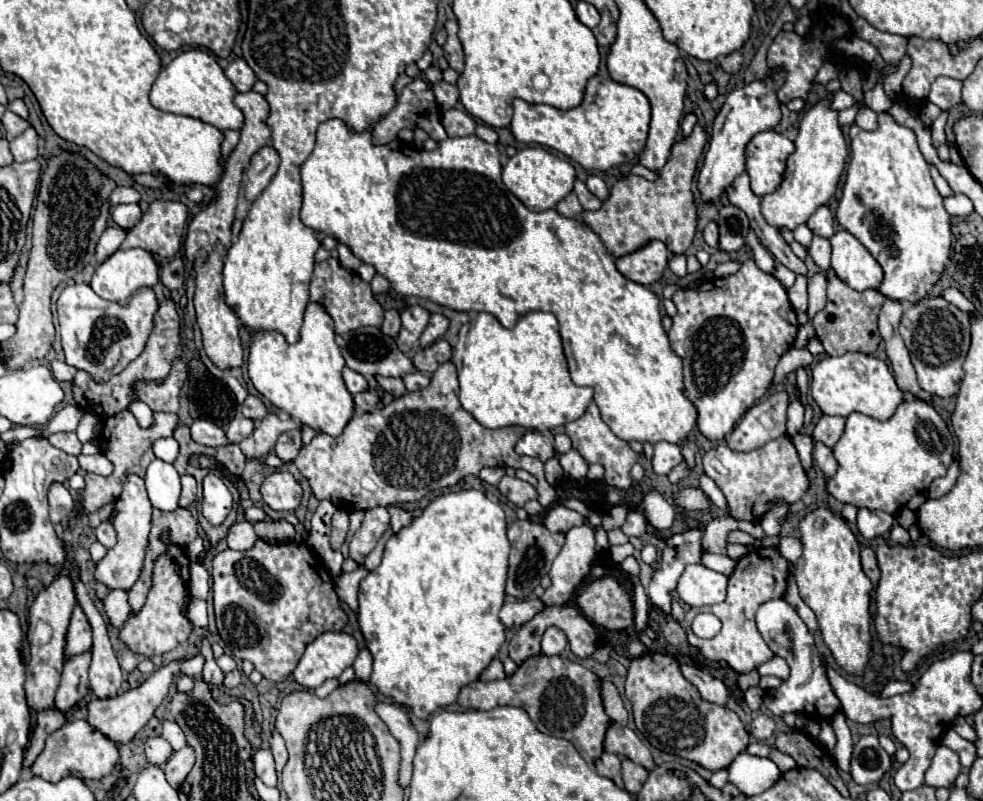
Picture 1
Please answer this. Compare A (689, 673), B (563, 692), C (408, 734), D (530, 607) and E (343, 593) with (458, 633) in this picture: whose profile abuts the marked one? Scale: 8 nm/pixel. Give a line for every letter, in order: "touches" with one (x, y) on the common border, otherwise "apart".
A: apart
B: touches (466, 685)
C: touches (408, 715)
D: touches (499, 616)
E: touches (358, 589)

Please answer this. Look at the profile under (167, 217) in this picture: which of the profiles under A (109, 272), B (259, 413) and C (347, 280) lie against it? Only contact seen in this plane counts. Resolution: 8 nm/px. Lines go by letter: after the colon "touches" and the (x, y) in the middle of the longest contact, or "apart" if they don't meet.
A: touches (143, 249)
B: apart
C: apart

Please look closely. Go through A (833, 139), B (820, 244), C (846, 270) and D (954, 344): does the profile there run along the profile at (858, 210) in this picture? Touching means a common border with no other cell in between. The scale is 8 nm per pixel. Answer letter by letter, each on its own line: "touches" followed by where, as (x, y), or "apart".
A: touches (848, 154)
B: apart
C: touches (867, 251)
D: touches (918, 301)

